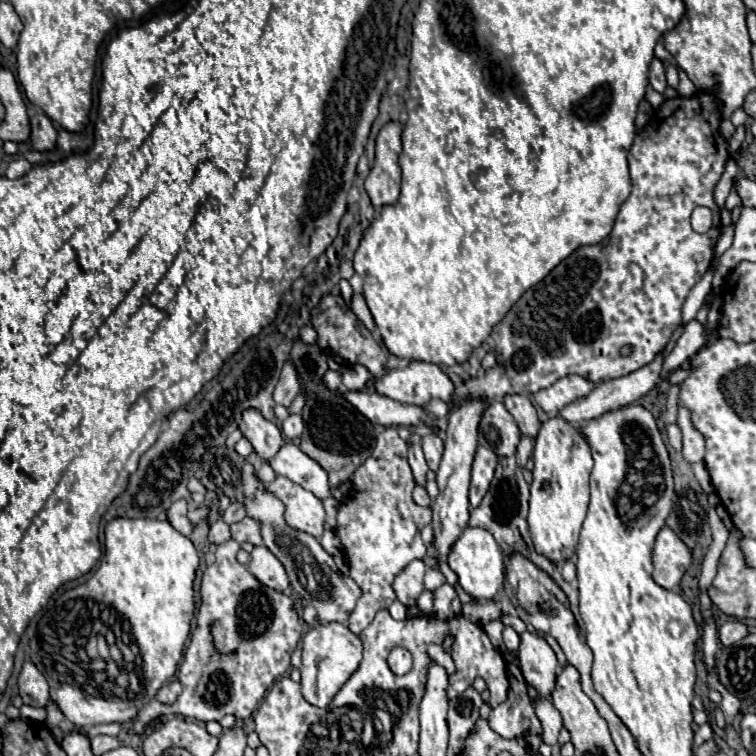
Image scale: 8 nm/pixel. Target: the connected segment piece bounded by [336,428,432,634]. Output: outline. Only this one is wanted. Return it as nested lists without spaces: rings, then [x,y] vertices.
[[[384,428],[376,436],[376,446],[370,458],[356,468],[350,494],[340,503],[336,536],[346,552],[350,576],[362,588],[362,596],[348,620],[348,628],[354,634],[360,634],[378,610],[388,608],[396,600],[390,586],[394,576],[414,558],[424,558],[428,554],[420,530],[432,522],[432,510],[422,508],[412,500],[416,480],[406,460],[406,452],[408,446],[398,436],[396,428]]]

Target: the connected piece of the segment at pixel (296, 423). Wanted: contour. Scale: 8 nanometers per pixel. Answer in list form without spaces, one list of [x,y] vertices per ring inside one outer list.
[[[292,414],[282,422],[282,432],[286,438],[298,438],[302,434],[302,418]]]

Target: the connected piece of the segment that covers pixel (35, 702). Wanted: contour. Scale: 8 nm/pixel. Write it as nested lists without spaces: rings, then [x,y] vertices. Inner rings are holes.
[[[24,662],[22,672],[18,676],[18,688],[22,702],[28,706],[46,708],[46,704],[50,702],[48,682],[32,662]]]

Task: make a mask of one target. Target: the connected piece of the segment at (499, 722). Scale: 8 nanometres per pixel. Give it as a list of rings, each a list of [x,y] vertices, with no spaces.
[[[514,664],[508,666],[508,680],[510,680],[508,698],[496,708],[492,708],[488,718],[490,728],[502,738],[516,738],[524,734],[542,736],[542,724],[534,712],[532,700],[528,698],[526,682],[518,666]]]

